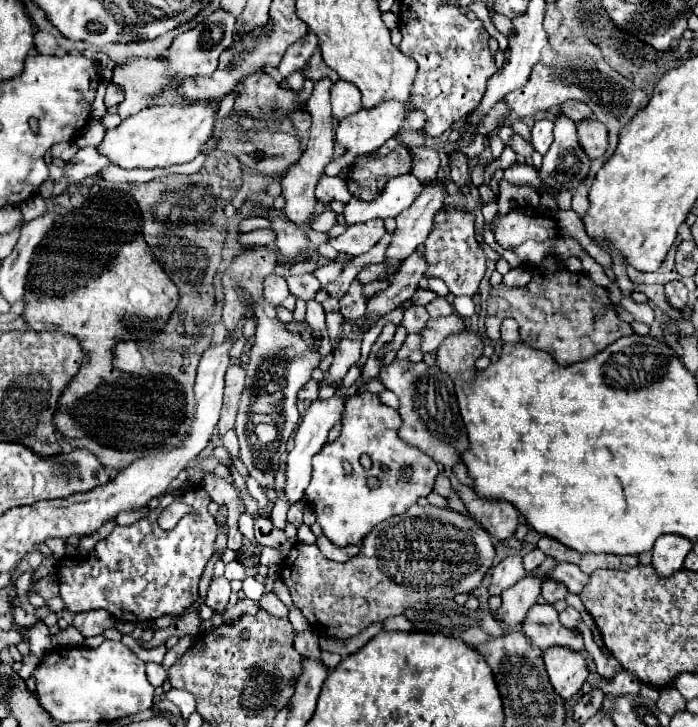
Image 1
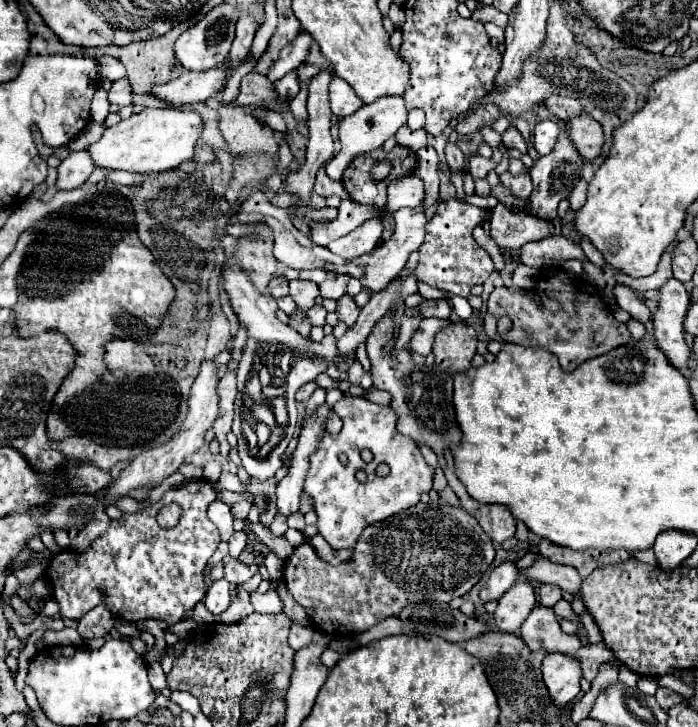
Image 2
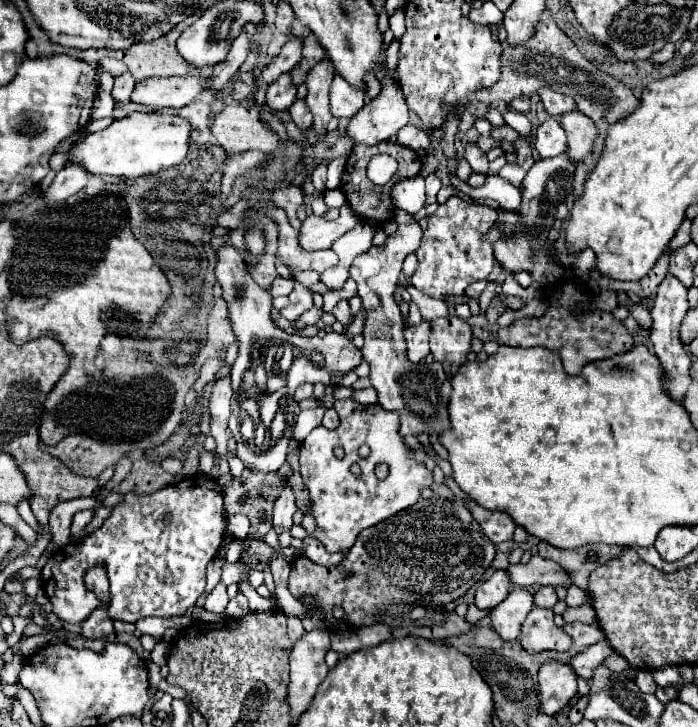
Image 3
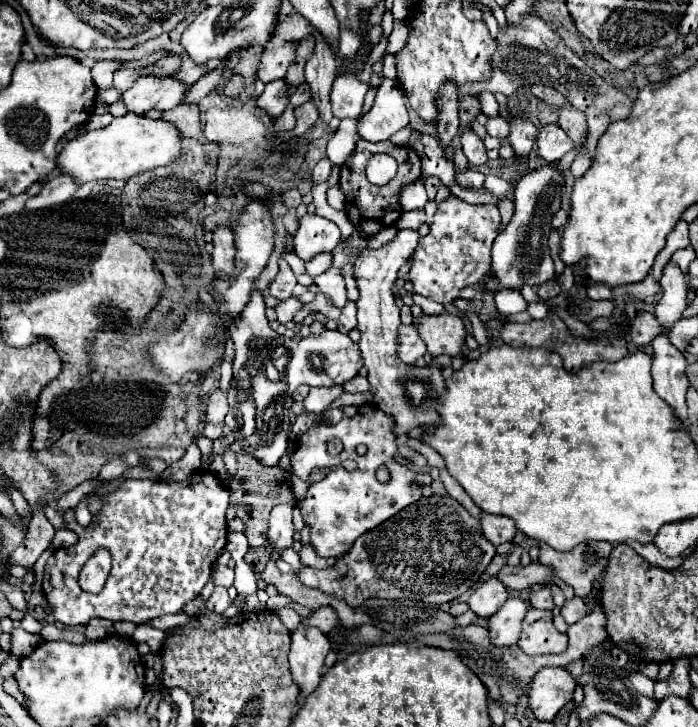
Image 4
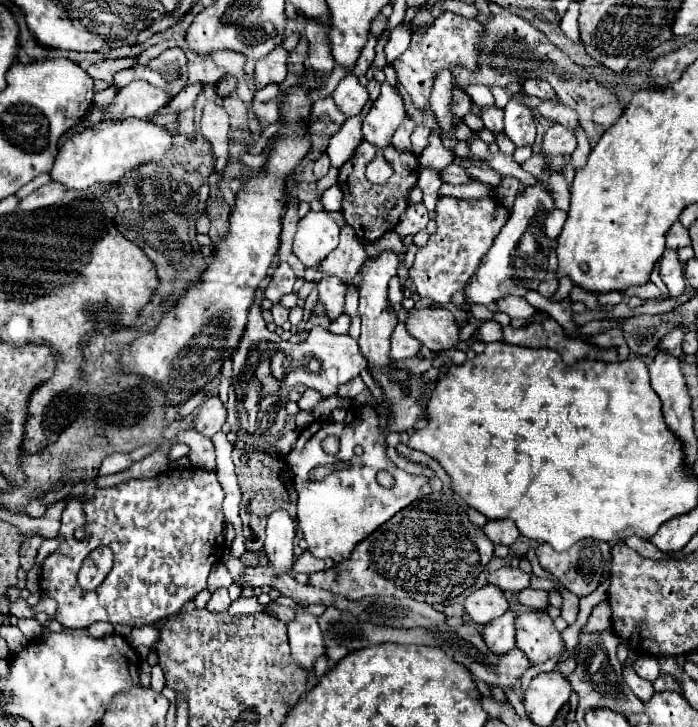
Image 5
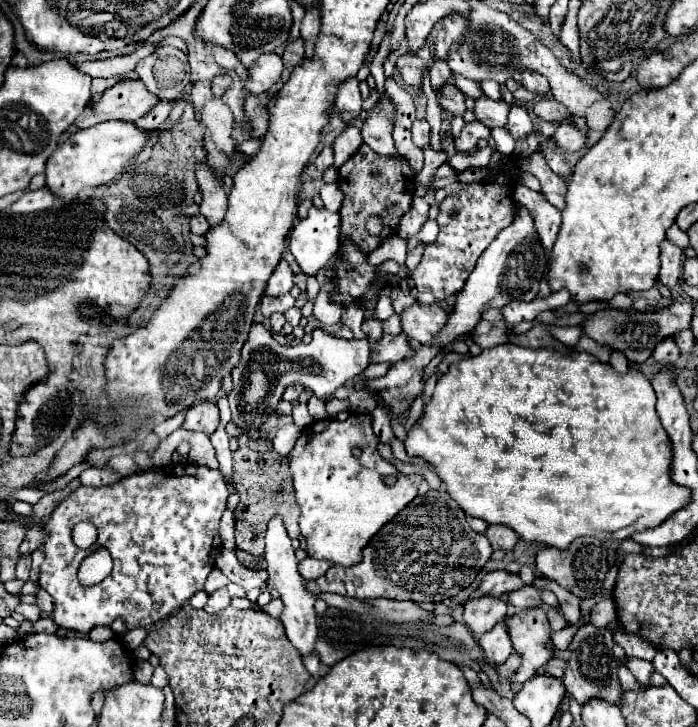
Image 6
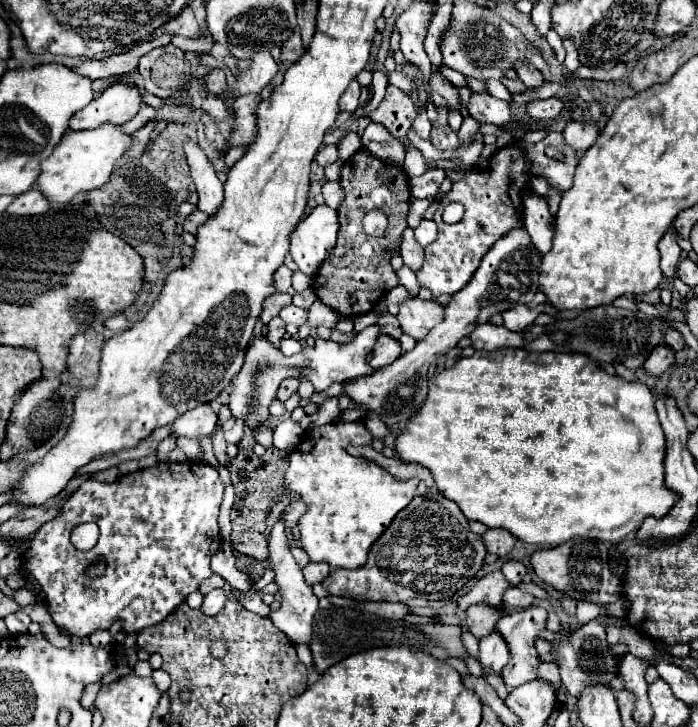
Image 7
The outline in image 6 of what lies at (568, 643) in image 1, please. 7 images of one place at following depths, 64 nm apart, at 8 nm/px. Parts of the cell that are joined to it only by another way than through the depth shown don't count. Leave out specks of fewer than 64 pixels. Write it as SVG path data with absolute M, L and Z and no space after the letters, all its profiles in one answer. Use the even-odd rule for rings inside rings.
M530 608L516 612L506 618L510 640L514 652L520 654L522 662L518 672L514 672L508 680L516 684L524 684L538 674L538 670L550 660L552 648L546 648L550 642L550 624L544 608Z

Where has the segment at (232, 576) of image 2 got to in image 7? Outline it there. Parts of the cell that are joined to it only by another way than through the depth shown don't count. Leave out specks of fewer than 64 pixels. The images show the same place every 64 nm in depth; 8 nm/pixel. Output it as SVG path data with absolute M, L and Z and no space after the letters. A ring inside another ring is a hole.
M212 574L208 580L204 580L204 584L200 584L200 588L198 588L198 592L202 594L202 596L206 596L208 592L212 592L212 590L216 590L216 588L222 588L226 582L218 576L218 574Z

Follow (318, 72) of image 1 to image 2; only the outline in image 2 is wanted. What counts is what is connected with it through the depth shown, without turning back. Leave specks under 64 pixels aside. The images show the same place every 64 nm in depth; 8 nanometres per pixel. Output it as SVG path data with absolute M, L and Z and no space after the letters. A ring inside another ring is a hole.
M312 40L312 48L310 48L310 54L308 54L308 60L296 70L296 74L298 74L298 80L300 80L300 82L308 82L308 80L310 80L312 76L316 76L320 70L328 70L330 74L334 74L334 72L330 70L328 60L324 60L324 56L322 56L322 52L320 52L316 40Z

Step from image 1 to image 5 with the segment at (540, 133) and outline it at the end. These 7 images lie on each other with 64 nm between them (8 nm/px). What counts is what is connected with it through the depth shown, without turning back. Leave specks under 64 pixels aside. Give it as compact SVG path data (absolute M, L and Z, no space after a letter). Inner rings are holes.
M554 124L552 128L546 130L542 146L544 146L546 156L564 156L564 154L572 154L578 142L572 130L564 128L562 124Z

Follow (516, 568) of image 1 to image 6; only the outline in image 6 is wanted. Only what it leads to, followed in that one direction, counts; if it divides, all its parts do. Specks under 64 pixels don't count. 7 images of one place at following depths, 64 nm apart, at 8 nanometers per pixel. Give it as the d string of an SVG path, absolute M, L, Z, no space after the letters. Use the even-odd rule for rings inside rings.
M482 596L464 604L464 622L474 634L492 630L500 620L506 618L506 602L492 596Z

